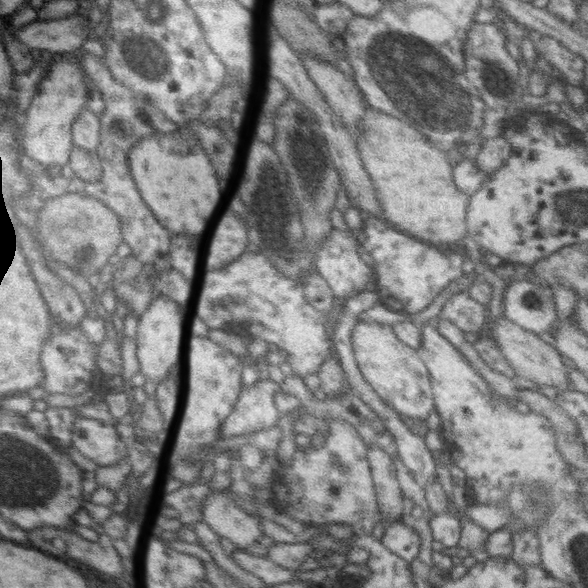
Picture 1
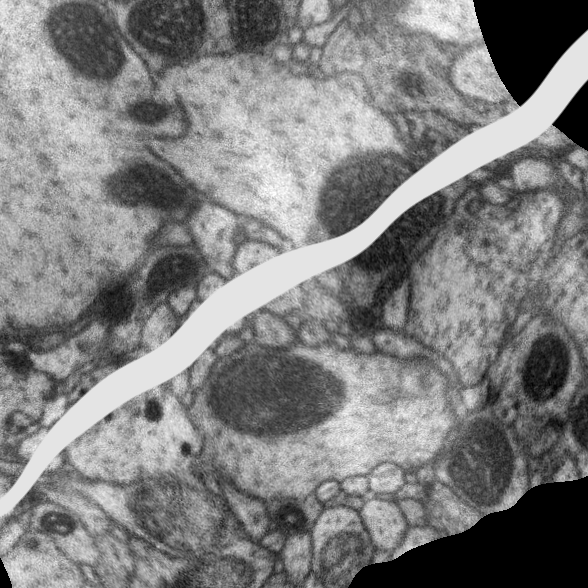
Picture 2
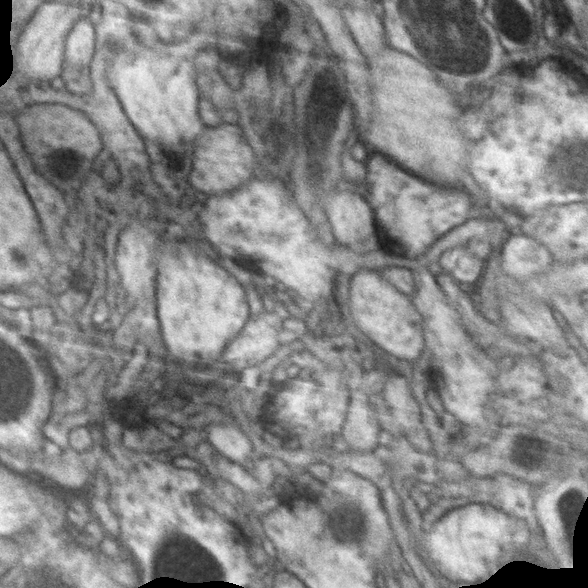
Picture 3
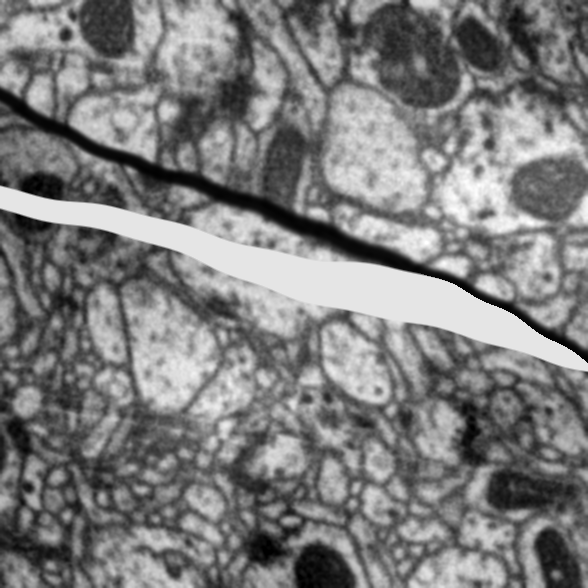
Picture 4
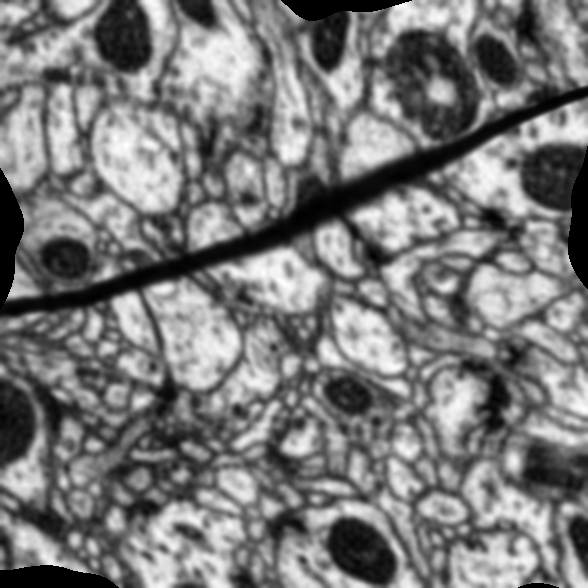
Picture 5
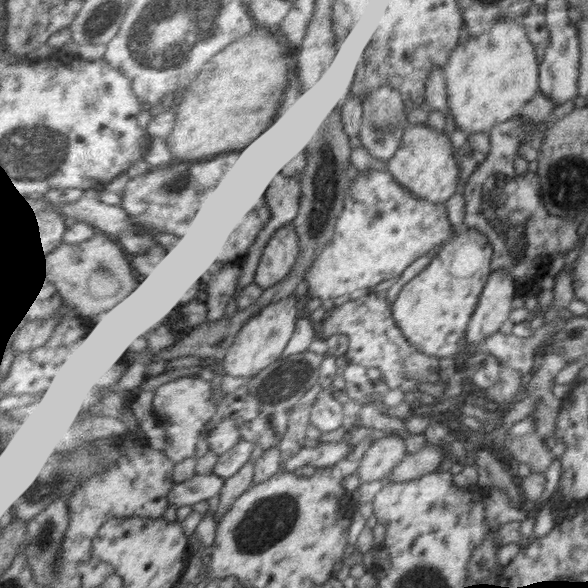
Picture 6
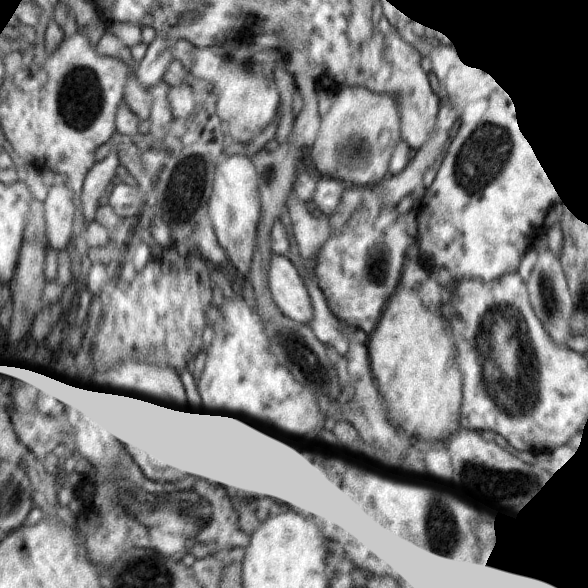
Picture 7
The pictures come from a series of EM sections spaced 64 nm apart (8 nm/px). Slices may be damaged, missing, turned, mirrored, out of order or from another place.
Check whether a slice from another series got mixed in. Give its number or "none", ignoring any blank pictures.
2

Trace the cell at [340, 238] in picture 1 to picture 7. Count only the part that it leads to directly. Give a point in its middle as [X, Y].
[289, 293]

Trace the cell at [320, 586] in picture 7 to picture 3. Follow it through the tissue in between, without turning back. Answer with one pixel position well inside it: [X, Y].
[156, 87]

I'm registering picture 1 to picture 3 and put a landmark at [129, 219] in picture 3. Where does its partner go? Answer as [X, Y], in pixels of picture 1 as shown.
[147, 309]

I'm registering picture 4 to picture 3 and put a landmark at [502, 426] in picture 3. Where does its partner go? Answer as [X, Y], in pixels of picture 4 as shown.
[478, 465]

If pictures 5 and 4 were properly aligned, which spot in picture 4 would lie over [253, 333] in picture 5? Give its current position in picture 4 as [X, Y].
[230, 345]

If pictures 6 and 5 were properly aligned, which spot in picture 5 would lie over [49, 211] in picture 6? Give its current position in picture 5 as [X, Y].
[540, 238]

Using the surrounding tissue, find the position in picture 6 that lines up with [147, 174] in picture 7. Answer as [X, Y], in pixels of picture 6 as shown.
[297, 417]

